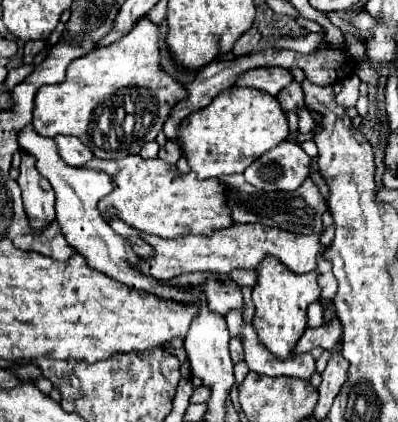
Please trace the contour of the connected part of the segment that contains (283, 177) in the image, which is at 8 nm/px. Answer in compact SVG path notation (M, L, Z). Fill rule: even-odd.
M281 142L259 156L245 172L245 180L259 190L295 190L311 174L313 158L297 142Z

